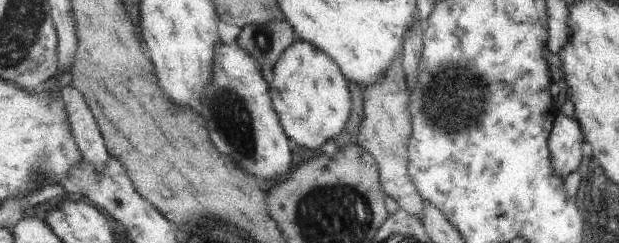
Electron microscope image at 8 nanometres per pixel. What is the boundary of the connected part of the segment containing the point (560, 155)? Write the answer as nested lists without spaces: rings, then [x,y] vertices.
[[[559,110],[556,113],[555,126],[551,130],[548,146],[551,149],[551,165],[555,176],[565,179],[578,169],[582,154],[584,135],[574,117],[566,117]]]

